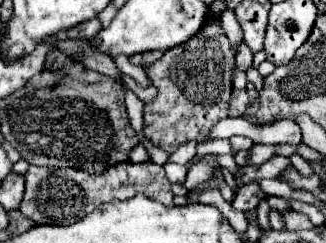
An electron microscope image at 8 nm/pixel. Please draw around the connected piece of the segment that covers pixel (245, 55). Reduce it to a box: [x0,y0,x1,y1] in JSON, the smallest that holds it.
[236,42,252,72]

